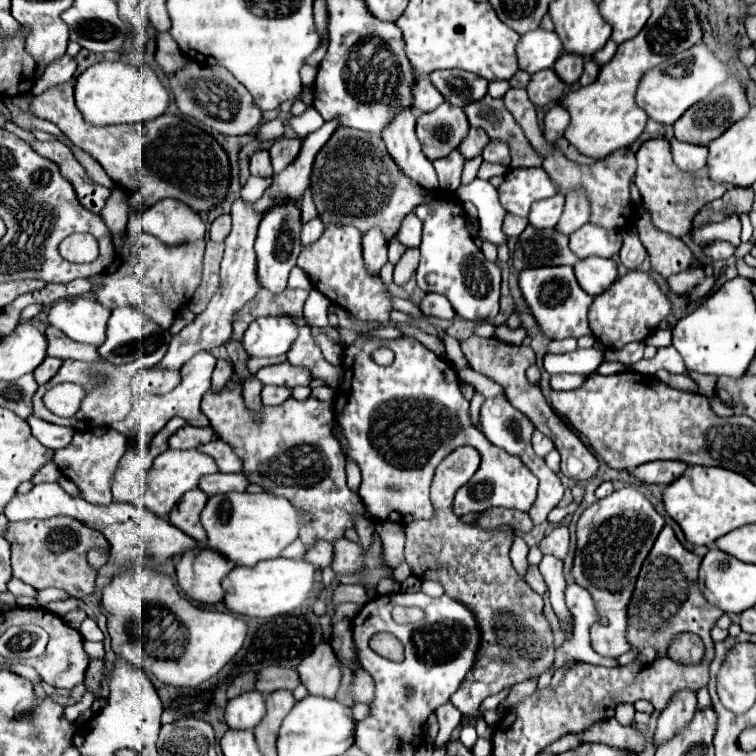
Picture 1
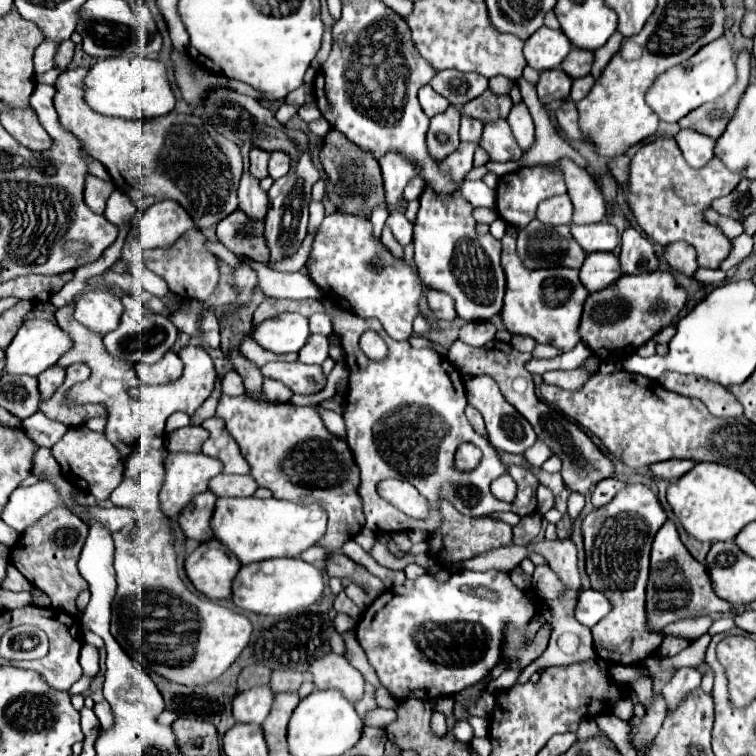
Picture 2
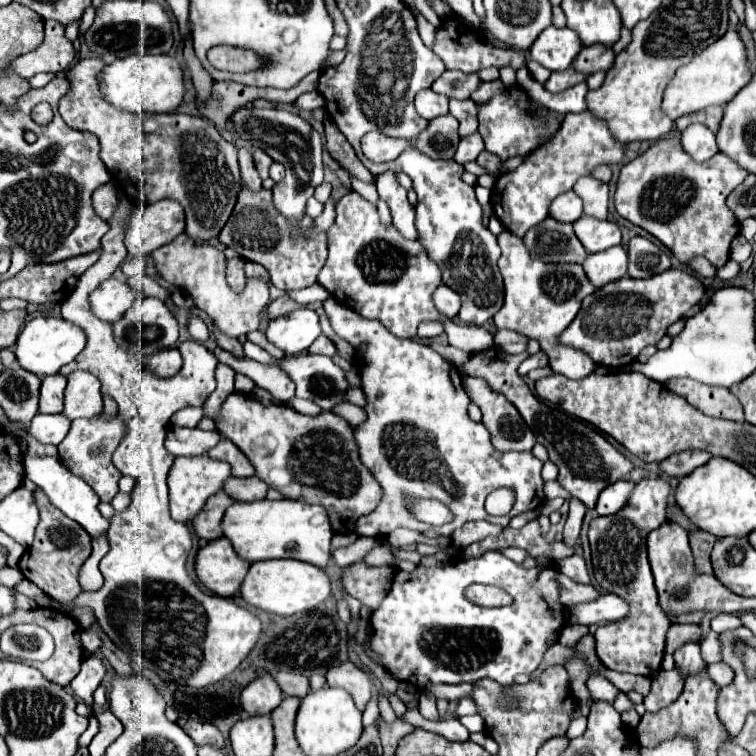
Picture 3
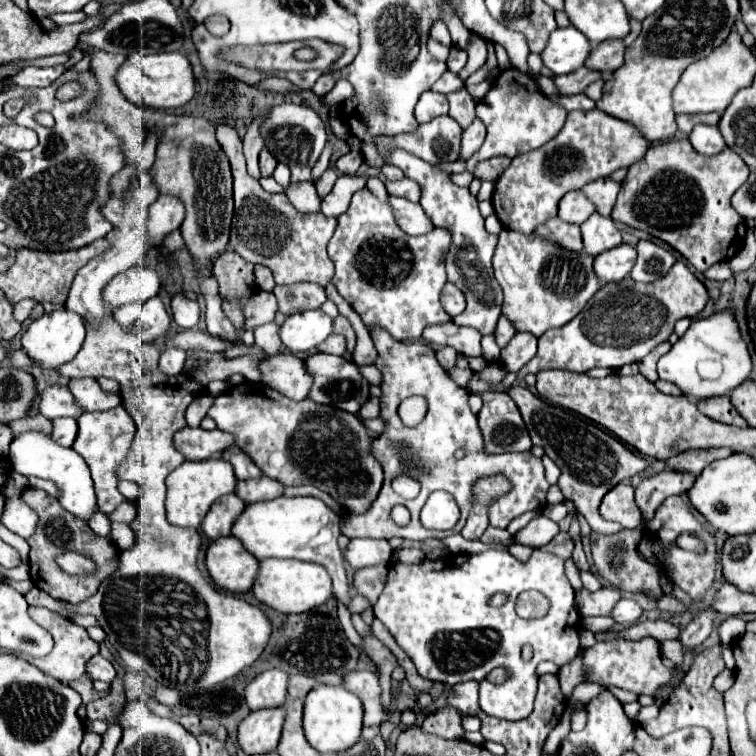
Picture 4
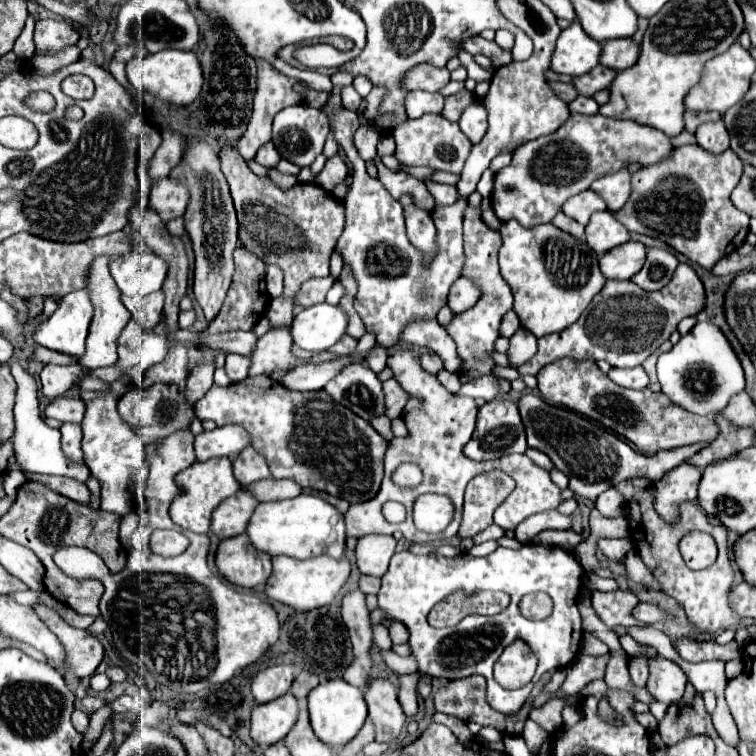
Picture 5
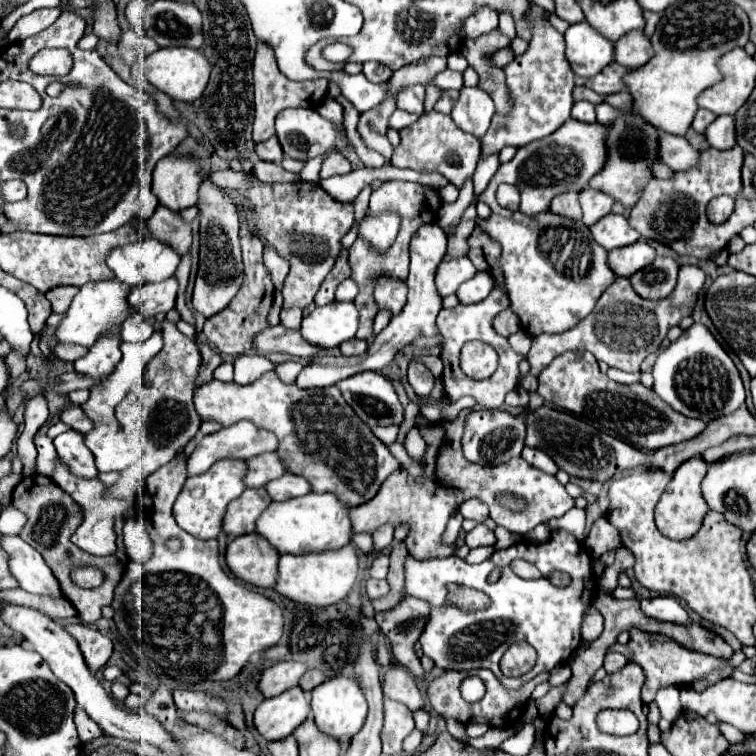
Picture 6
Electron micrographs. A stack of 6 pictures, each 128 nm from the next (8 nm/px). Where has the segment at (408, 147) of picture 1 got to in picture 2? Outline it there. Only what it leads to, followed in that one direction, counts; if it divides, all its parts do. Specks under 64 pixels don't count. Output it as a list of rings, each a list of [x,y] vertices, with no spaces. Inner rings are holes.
[[[386,152],[380,158],[384,184],[386,184],[386,200],[390,204],[398,204],[402,198],[404,186],[417,177],[417,169],[400,152]]]

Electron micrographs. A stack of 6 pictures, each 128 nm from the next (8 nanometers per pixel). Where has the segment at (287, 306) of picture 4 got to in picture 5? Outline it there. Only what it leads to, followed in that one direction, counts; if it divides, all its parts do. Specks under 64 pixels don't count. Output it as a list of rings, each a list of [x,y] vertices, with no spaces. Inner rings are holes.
[[[266,266],[266,284],[268,284],[268,294],[273,299],[282,296],[284,275],[278,266]],[[330,276],[328,278],[312,278],[312,280],[306,280],[300,286],[300,292],[296,292],[294,306],[308,308],[308,306],[314,306],[314,304],[324,302],[326,292],[330,290],[332,284],[334,284],[334,280]]]

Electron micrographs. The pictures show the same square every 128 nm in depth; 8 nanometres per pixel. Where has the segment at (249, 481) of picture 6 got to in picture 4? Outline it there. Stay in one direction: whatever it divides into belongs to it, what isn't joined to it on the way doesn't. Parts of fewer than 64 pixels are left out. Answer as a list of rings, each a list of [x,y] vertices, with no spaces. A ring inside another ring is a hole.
[[[232,446],[232,448],[226,448],[222,452],[222,458],[228,460],[232,466],[234,466],[234,474],[238,480],[248,480],[248,478],[260,478],[262,472],[260,468],[250,460],[248,454],[244,454],[238,446]]]

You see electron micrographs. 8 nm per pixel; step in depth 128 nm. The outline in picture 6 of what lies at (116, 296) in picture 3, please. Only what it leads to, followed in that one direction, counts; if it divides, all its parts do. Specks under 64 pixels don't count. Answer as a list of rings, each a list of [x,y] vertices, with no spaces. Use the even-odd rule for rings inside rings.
[[[146,236],[136,244],[126,244],[108,256],[114,278],[128,288],[162,282],[174,276],[180,256],[166,244]]]

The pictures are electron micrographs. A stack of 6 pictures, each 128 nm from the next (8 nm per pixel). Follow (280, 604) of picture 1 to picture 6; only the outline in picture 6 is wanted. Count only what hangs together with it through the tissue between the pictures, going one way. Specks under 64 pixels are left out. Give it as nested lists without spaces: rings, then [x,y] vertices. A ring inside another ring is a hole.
[[[352,544],[340,550],[326,550],[326,552],[310,552],[304,556],[282,554],[278,562],[278,580],[274,590],[294,602],[312,604],[312,606],[330,606],[340,602],[358,576],[358,556]]]

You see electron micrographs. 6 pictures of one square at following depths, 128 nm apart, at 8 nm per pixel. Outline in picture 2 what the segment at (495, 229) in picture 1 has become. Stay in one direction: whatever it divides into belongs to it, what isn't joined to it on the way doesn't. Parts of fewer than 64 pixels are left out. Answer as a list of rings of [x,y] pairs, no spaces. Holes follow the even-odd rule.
[[[464,180],[462,182],[464,188],[460,188],[464,192],[464,198],[472,204],[472,206],[486,206],[496,210],[496,192],[492,188],[488,188],[482,180]]]

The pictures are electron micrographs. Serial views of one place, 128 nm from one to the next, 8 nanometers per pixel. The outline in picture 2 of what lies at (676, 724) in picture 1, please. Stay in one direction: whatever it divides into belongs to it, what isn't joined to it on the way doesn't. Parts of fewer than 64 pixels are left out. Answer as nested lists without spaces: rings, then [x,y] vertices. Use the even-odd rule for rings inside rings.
[[[694,668],[678,670],[662,690],[662,696],[668,704],[668,712],[674,712],[684,700],[684,696],[688,696],[688,692],[696,690],[698,686],[700,686],[700,674]]]

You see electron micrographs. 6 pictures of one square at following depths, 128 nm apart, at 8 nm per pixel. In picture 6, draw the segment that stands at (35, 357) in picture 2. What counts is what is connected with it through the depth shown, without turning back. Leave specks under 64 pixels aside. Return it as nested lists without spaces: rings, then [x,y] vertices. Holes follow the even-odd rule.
[[[104,280],[104,282],[92,282],[84,284],[84,288],[78,290],[78,294],[72,298],[70,308],[66,310],[64,318],[60,320],[56,328],[56,338],[62,344],[80,344],[90,348],[98,336],[110,328],[122,326],[122,322],[130,316],[130,308],[126,302],[128,288],[120,284],[118,280]]]

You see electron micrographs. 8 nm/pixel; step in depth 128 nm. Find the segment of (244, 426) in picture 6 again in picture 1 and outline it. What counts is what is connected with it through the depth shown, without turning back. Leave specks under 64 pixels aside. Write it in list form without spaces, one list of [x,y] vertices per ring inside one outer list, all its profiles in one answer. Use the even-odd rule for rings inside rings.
[[[182,426],[178,432],[170,436],[170,448],[198,448],[200,444],[206,444],[214,438],[214,430],[208,428],[196,428],[196,426]]]

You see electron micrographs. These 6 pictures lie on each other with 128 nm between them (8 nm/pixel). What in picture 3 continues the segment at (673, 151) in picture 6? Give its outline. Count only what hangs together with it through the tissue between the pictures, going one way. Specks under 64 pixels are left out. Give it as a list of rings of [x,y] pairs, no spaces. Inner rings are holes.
[[[590,112],[568,114],[562,120],[558,134],[532,152],[522,166],[512,172],[500,174],[492,192],[492,210],[506,230],[516,236],[524,236],[528,228],[548,218],[548,204],[562,192],[568,192],[580,176],[588,176],[598,164],[620,162],[624,156],[624,144],[616,142],[606,124],[594,118]]]

